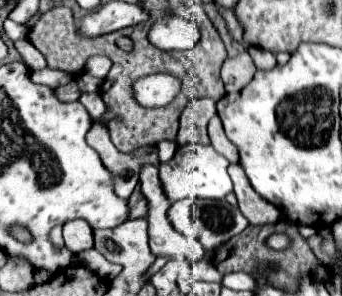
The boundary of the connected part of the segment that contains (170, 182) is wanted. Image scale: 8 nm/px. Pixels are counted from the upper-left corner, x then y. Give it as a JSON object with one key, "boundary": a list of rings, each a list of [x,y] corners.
{"boundary":[[[185,144],[185,146],[177,146],[175,156],[167,164],[159,166],[159,180],[161,180],[163,192],[169,198],[169,202],[183,200],[183,198],[213,198],[213,200],[223,200],[227,194],[233,191],[233,184],[232,189],[229,189],[227,166],[229,166],[229,162],[219,152],[211,150],[209,146],[205,146],[205,144]]]}

